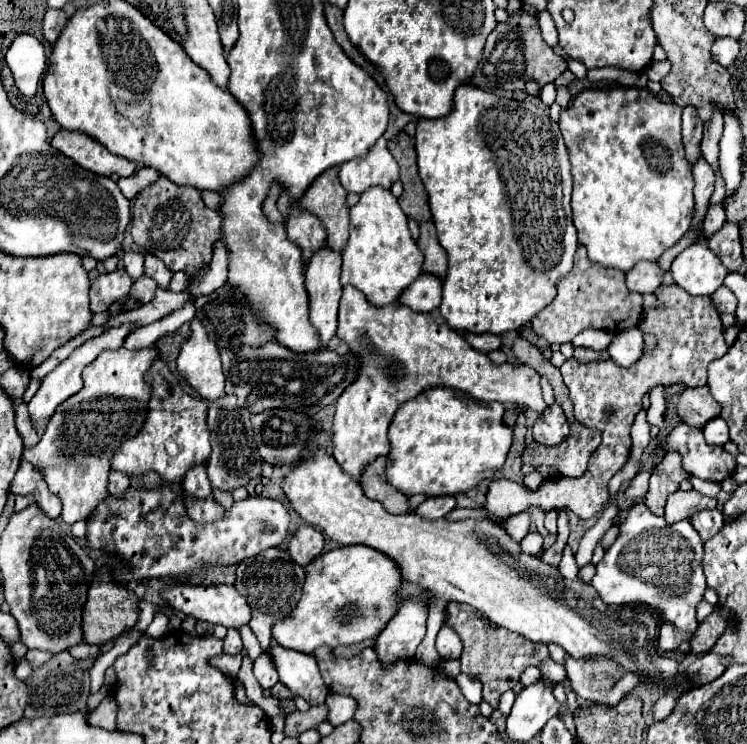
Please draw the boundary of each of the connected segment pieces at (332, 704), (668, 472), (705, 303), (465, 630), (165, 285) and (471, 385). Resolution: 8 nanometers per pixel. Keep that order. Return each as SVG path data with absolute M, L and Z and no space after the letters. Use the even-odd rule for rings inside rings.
M330 694L326 698L326 704L328 704L328 722L332 726L340 726L348 720L354 718L356 714L356 700L352 696L340 696L340 694Z
M668 454L668 458L664 458L664 462L660 462L660 466L656 466L652 472L650 490L646 494L648 510L656 516L664 516L664 504L668 496L674 494L678 490L678 484L686 478L688 474L680 470L680 454Z
M670 284L660 286L656 296L662 302L662 308L644 310L644 322L640 330L654 334L658 348L652 354L644 354L636 366L618 368L612 360L606 362L588 362L580 364L574 358L568 358L562 366L562 378L570 390L570 400L574 404L574 416L580 424L596 428L602 432L602 444L592 452L588 470L580 478L570 476L556 476L546 478L536 490L530 490L524 484L500 478L492 480L488 494L486 494L486 518L496 522L498 518L510 518L514 514L524 512L526 508L542 508L548 510L562 510L570 508L580 518L594 518L604 510L608 504L608 482L610 478L626 464L630 454L630 428L636 414L642 408L642 396L652 390L656 384L672 386L672 384L686 384L686 386L704 386L706 384L706 368L712 360L722 358L728 352L724 342L724 326L722 318L716 312L710 296L692 296L684 288Z
M448 602L444 624L450 626L460 636L460 640L464 644L464 650L462 650L462 656L460 656L462 672L468 674L468 676L474 676L482 682L484 700L494 710L498 708L500 696L520 682L520 676L528 666L538 666L540 668L550 658L550 652L548 652L546 646L528 642L524 636L512 634L510 630L504 630L500 626L492 626L492 622L488 622L484 616L474 616L472 606L468 606L468 604Z
M146 254L144 268L146 268L146 274L148 274L148 276L152 276L152 278L158 282L158 286L160 286L162 290L166 290L166 292L170 290L172 270L170 270L164 262L160 262L160 258L156 258L154 254Z
M348 284L340 300L336 336L348 344L360 362L356 380L336 400L332 424L334 458L356 480L368 462L388 454L390 444L386 434L396 410L426 388L458 388L482 402L526 406L538 416L548 408L536 370L524 364L512 366L510 362L500 366L492 364L484 352L474 350L462 334L448 328L438 308L432 312L416 312L400 302L376 308L366 302L360 290Z

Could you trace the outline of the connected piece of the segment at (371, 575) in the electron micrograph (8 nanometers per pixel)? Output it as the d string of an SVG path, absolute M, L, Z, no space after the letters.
M342 546L334 548L330 552L320 554L312 564L306 568L306 582L302 586L302 596L292 610L282 622L278 622L272 628L272 638L290 650L302 652L302 654L314 654L318 648L328 646L328 648L338 648L338 646L348 646L364 640L376 640L380 632L386 628L386 624L396 616L396 608L400 602L400 590L406 582L406 578L400 572L400 566L380 550L368 548L368 546Z

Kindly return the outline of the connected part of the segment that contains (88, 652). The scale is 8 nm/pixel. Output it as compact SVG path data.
M85 642L73 646L68 650L76 659L96 659L99 655L100 647L98 645L91 645Z

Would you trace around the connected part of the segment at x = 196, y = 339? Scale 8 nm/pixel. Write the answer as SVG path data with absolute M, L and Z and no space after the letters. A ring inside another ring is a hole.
M196 318L192 320L190 338L182 344L180 350L178 372L206 402L216 402L226 394L226 376L222 372L220 352L216 344L208 340L204 326L200 326Z

